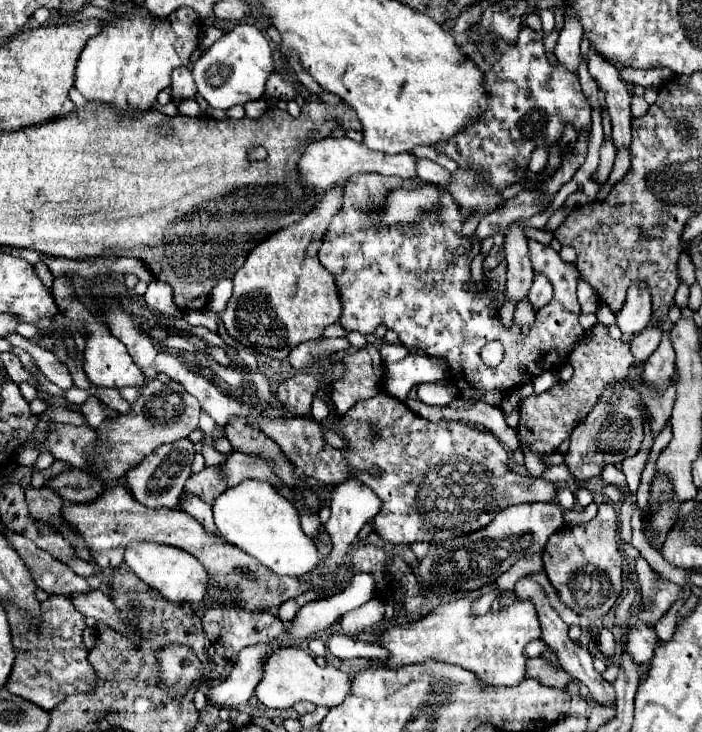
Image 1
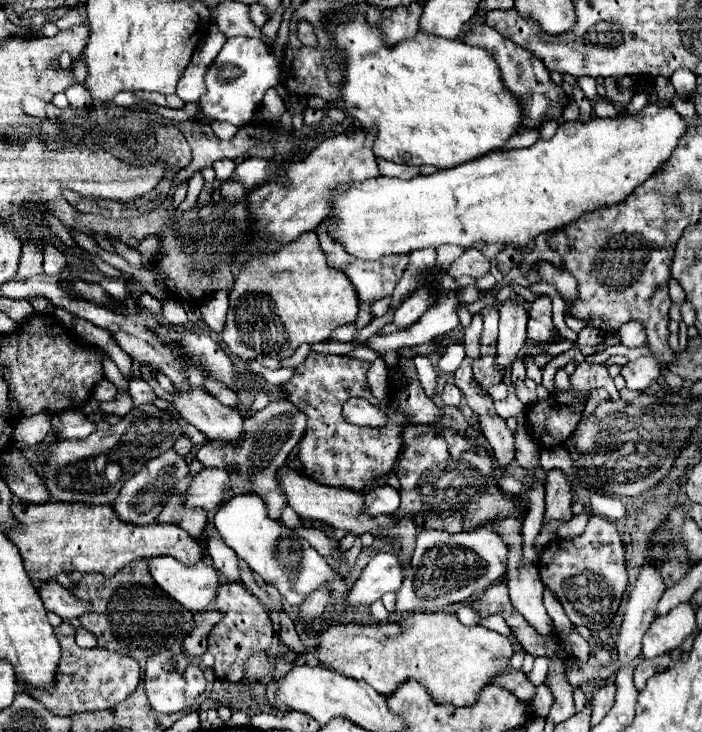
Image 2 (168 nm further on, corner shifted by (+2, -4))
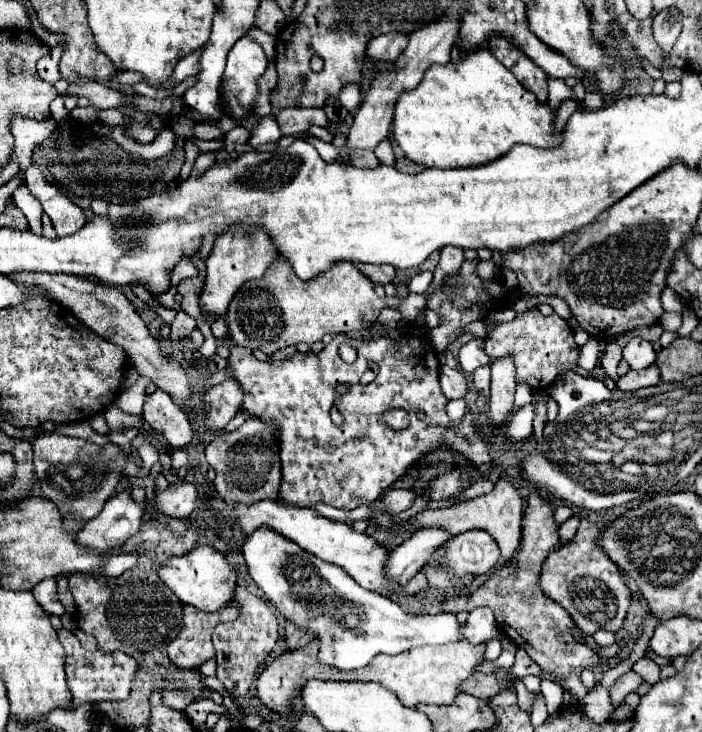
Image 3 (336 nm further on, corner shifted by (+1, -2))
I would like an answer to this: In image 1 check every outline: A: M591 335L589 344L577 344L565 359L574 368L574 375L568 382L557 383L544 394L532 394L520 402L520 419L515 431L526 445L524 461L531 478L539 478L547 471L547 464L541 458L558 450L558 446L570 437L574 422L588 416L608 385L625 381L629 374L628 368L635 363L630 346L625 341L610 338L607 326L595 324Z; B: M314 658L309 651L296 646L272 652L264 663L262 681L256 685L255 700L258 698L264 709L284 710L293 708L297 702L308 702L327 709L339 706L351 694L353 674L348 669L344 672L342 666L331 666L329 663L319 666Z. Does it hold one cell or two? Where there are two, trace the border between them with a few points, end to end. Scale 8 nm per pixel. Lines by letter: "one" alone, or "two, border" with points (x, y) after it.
A: one
B: one

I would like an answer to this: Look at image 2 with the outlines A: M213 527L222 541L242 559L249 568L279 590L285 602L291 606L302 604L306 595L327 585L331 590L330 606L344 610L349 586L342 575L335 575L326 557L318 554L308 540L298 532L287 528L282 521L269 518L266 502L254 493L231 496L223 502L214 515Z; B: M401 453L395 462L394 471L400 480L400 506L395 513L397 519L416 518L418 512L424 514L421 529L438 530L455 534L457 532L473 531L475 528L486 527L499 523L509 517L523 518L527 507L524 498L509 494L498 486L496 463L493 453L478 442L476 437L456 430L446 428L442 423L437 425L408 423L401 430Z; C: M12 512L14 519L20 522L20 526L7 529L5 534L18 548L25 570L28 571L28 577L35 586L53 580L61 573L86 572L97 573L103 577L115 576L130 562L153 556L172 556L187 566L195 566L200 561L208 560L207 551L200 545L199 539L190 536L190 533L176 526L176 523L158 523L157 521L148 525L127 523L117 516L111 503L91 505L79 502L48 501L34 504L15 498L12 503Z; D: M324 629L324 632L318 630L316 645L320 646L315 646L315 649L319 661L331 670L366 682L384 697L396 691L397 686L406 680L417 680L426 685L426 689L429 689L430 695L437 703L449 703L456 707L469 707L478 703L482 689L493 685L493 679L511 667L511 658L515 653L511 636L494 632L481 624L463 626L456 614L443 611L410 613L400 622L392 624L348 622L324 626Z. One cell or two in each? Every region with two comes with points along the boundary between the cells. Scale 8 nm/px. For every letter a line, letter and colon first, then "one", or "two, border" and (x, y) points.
A: one
B: one
C: one
D: one

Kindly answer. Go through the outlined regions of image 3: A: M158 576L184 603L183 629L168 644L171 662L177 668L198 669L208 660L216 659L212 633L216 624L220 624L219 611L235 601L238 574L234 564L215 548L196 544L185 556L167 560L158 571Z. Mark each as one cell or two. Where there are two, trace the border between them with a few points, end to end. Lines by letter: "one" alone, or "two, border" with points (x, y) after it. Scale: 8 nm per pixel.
A: two, border (184, 605), (194, 605), (202, 611), (218, 613)

